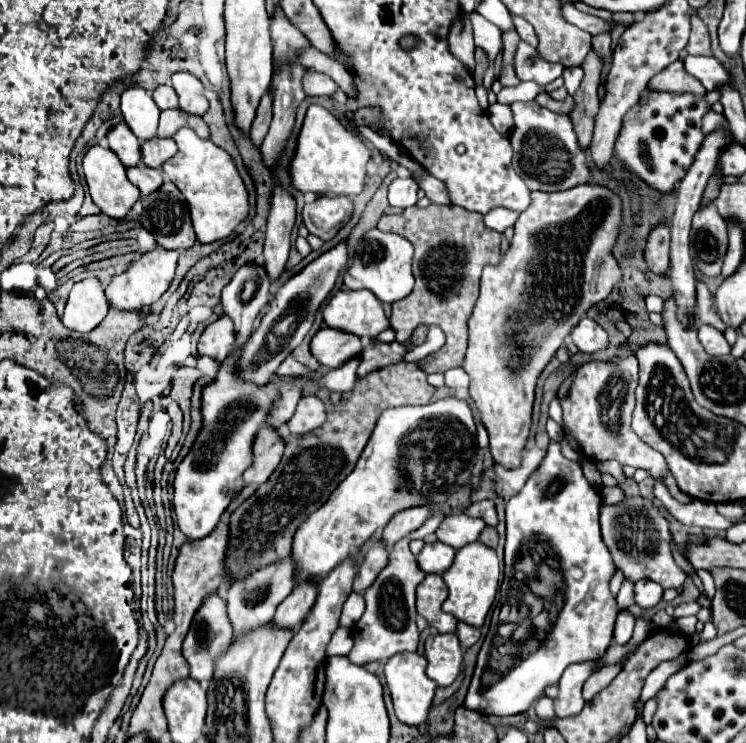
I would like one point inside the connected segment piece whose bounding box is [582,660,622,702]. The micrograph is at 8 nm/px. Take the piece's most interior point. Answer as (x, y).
(600, 680)

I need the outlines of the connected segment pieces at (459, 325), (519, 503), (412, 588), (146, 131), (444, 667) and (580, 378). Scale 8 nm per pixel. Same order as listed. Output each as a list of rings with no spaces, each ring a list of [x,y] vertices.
[[[430,204],[428,208],[416,208],[410,206],[402,214],[384,214],[378,222],[378,230],[382,232],[396,232],[404,236],[406,240],[412,242],[414,246],[414,278],[416,286],[414,290],[392,304],[392,316],[390,316],[390,326],[396,330],[396,340],[406,342],[414,328],[418,324],[428,324],[428,326],[440,326],[446,332],[446,344],[438,350],[438,354],[432,360],[420,360],[420,366],[426,368],[428,374],[432,372],[446,372],[450,368],[456,368],[462,364],[464,354],[466,354],[466,332],[468,332],[468,318],[474,310],[474,304],[478,300],[478,284],[480,284],[480,274],[484,266],[488,264],[498,264],[500,262],[500,232],[488,228],[482,222],[482,216],[478,212],[466,212],[466,208],[458,206],[436,206]]]
[[[550,442],[546,458],[538,466],[538,470],[526,480],[524,488],[512,496],[506,504],[506,542],[504,547],[504,579],[500,585],[501,595],[508,593],[511,581],[514,577],[514,560],[520,556],[520,548],[524,542],[536,540],[536,542],[548,542],[558,556],[560,562],[560,572],[564,578],[564,606],[558,612],[558,618],[552,626],[552,630],[546,634],[546,638],[538,644],[536,650],[530,648],[530,640],[504,640],[502,638],[496,642],[499,613],[493,613],[490,628],[484,639],[484,646],[478,654],[478,664],[472,676],[472,684],[468,688],[464,706],[472,710],[482,710],[486,714],[496,714],[496,716],[510,716],[510,714],[520,714],[526,712],[540,696],[544,696],[544,690],[552,684],[558,684],[562,672],[574,664],[574,662],[586,662],[602,656],[606,648],[610,646],[612,640],[612,630],[614,630],[614,620],[618,614],[616,608],[616,596],[610,592],[610,580],[616,572],[610,550],[606,544],[602,544],[602,534],[600,534],[600,522],[598,522],[598,512],[600,512],[600,490],[590,486],[588,480],[582,474],[582,466],[578,462],[572,462],[564,458],[560,442]]]
[[[402,538],[390,550],[386,568],[378,574],[374,584],[364,590],[366,612],[356,622],[352,636],[354,648],[348,652],[352,664],[364,666],[368,662],[384,662],[398,652],[416,652],[418,648],[418,628],[416,628],[416,586],[424,580],[424,572],[416,564],[416,556],[410,552],[410,538]]]
[[[136,86],[122,92],[120,110],[126,124],[130,126],[130,130],[136,134],[140,142],[146,142],[156,136],[160,110],[156,108],[156,102],[144,88]]]
[[[430,634],[426,640],[426,674],[438,686],[450,686],[462,670],[462,650],[456,634]]]
[[[622,342],[618,346],[618,356],[612,360],[592,360],[588,364],[582,364],[574,376],[574,382],[570,386],[570,392],[564,400],[560,400],[564,410],[564,426],[570,430],[578,446],[582,448],[582,454],[590,462],[604,462],[604,460],[618,460],[624,466],[634,468],[646,468],[652,478],[662,476],[664,484],[668,486],[670,494],[678,498],[680,502],[690,502],[692,498],[678,490],[676,480],[672,478],[664,456],[638,440],[636,432],[630,426],[632,412],[634,412],[634,392],[638,386],[638,360],[628,350],[628,342]]]

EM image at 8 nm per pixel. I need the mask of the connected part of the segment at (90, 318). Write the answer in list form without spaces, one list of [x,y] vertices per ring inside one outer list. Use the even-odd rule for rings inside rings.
[[[96,278],[80,280],[74,284],[68,296],[62,324],[68,330],[88,334],[104,320],[104,316],[108,314],[108,308],[110,304],[104,296],[102,284]]]

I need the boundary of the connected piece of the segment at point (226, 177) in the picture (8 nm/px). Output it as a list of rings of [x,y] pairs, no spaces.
[[[190,128],[178,130],[174,142],[178,144],[178,152],[170,160],[166,160],[162,168],[184,194],[198,240],[202,244],[210,244],[230,236],[250,212],[248,190],[236,170],[232,156],[226,150],[218,148],[212,140],[198,138]]]

